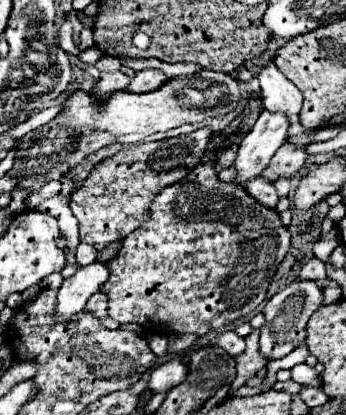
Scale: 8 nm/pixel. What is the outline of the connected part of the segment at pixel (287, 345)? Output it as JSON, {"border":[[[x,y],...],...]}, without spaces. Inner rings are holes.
{"border":[[[292,281],[282,291],[278,291],[264,305],[266,321],[260,327],[260,355],[270,359],[280,359],[296,349],[306,339],[306,325],[312,313],[322,305],[322,289],[318,289],[316,281]]]}

